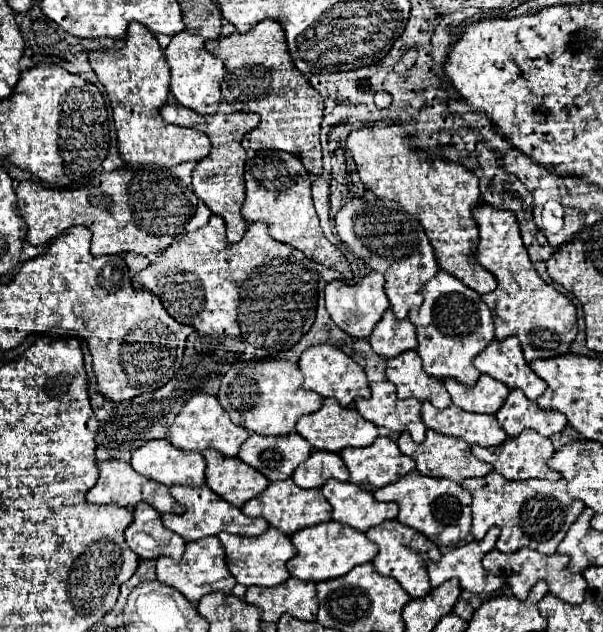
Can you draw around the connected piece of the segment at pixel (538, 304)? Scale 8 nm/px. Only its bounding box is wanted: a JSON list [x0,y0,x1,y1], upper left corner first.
[473,205,577,363]

